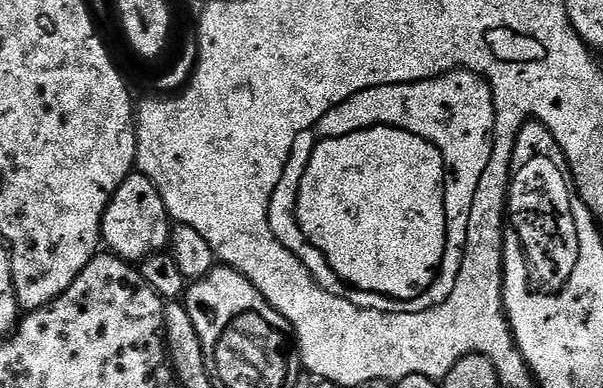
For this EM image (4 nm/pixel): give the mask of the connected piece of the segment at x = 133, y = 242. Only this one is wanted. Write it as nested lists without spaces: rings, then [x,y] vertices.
[[[139,172],[128,175],[128,179],[116,189],[112,203],[104,209],[100,225],[103,245],[118,258],[129,264],[139,264],[152,254],[159,254],[167,247],[170,233],[170,219],[158,188]]]

